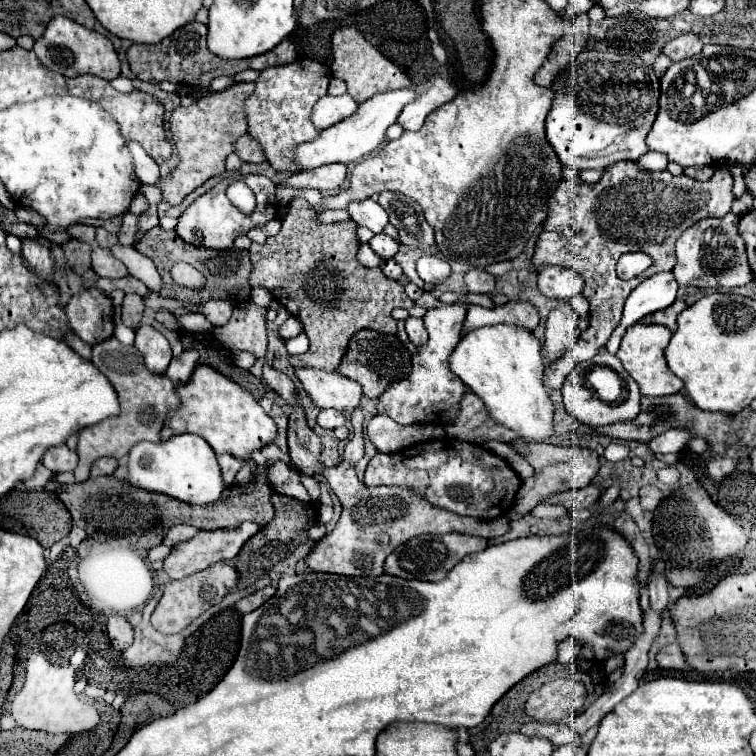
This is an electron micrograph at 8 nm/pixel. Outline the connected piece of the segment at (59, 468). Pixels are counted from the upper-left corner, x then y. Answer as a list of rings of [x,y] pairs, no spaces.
[[[56,445],[54,449],[46,449],[42,457],[42,465],[48,467],[52,473],[74,471],[78,465],[76,451],[70,451],[66,445]]]

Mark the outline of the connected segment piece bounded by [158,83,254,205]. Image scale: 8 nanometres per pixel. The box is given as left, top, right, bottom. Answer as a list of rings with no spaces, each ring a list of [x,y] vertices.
[[[234,83],[220,93],[206,95],[194,105],[178,107],[172,113],[170,131],[180,153],[180,165],[168,179],[158,181],[158,187],[164,191],[164,201],[168,201],[170,205],[178,205],[204,181],[224,173],[224,161],[234,151],[234,141],[248,133],[246,113],[242,113],[242,101],[246,101],[250,93],[254,93],[254,83]]]

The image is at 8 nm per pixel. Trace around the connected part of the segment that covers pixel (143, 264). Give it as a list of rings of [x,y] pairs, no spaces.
[[[112,245],[112,247],[108,247],[108,251],[112,251],[114,257],[120,259],[128,267],[132,277],[140,279],[150,291],[158,293],[160,275],[148,257],[142,257],[134,247],[124,247],[124,245]]]

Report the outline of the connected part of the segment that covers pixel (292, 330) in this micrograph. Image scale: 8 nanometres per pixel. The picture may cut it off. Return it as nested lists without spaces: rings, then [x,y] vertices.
[[[290,317],[290,319],[286,319],[282,325],[280,325],[280,337],[282,339],[292,339],[292,337],[296,337],[296,335],[300,335],[302,333],[302,325],[300,325],[300,321],[296,319],[296,317]]]

